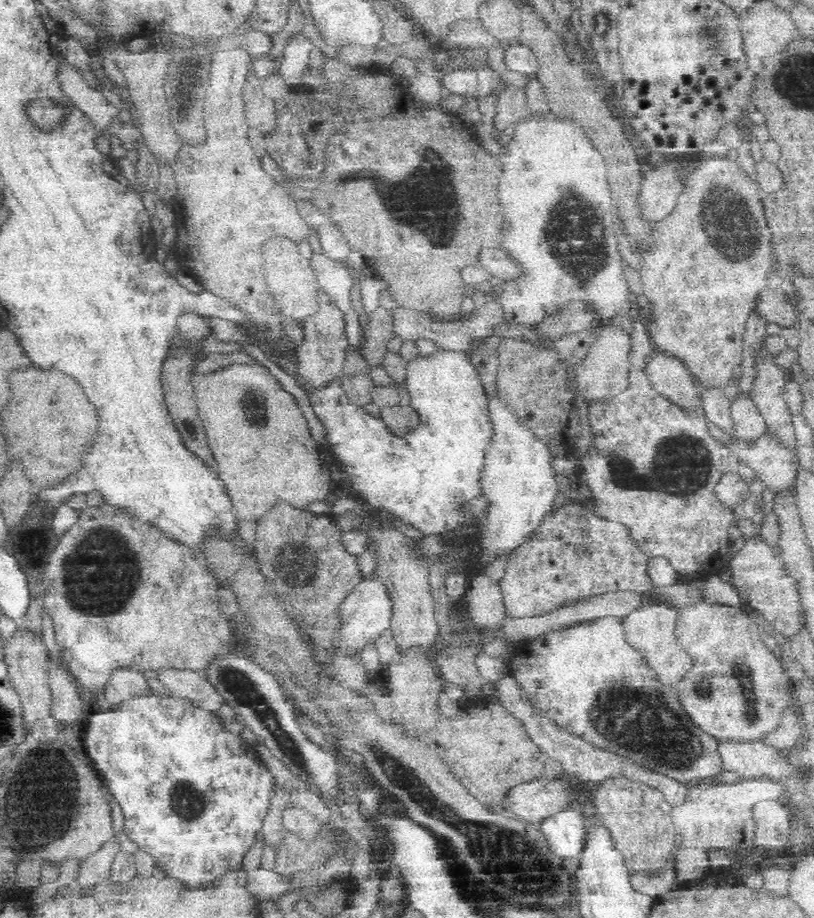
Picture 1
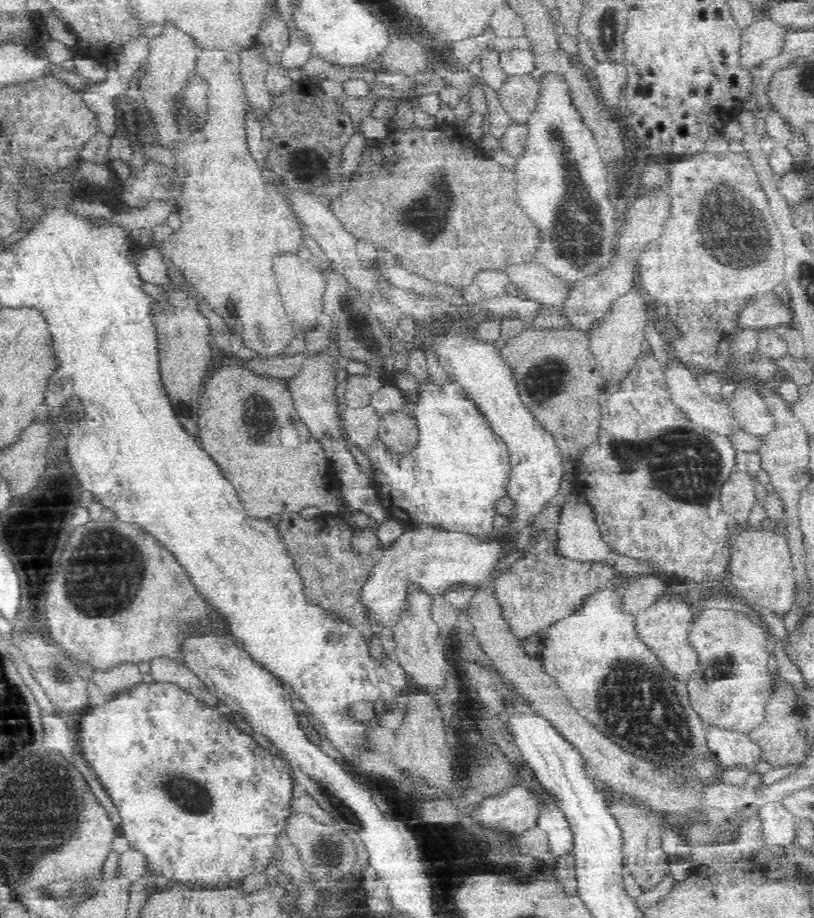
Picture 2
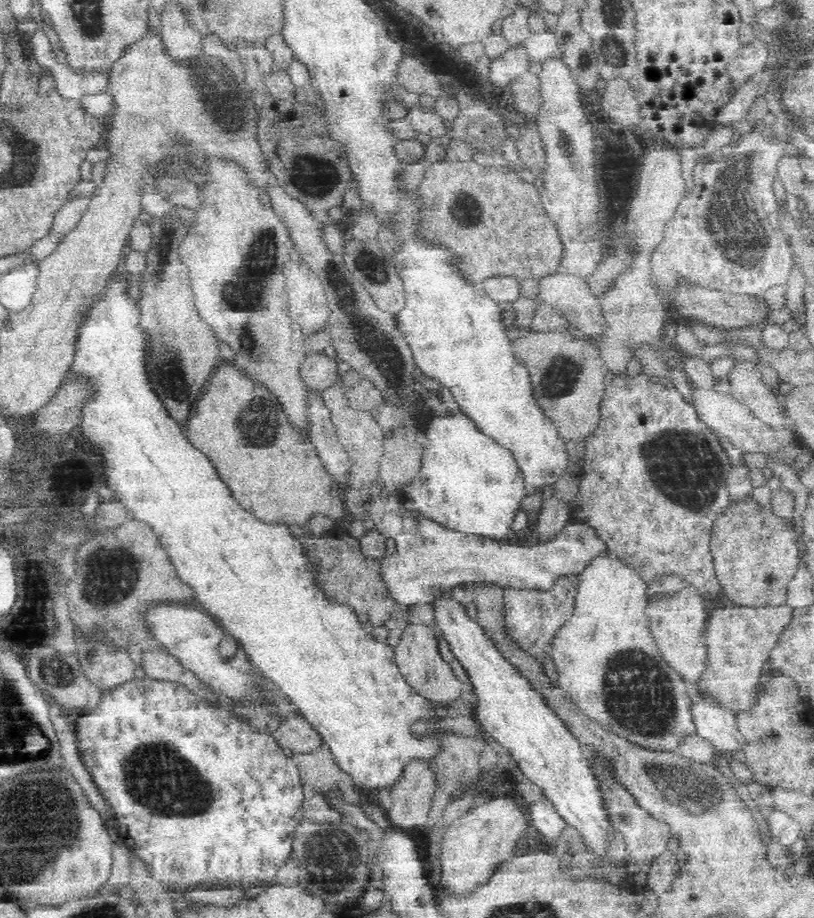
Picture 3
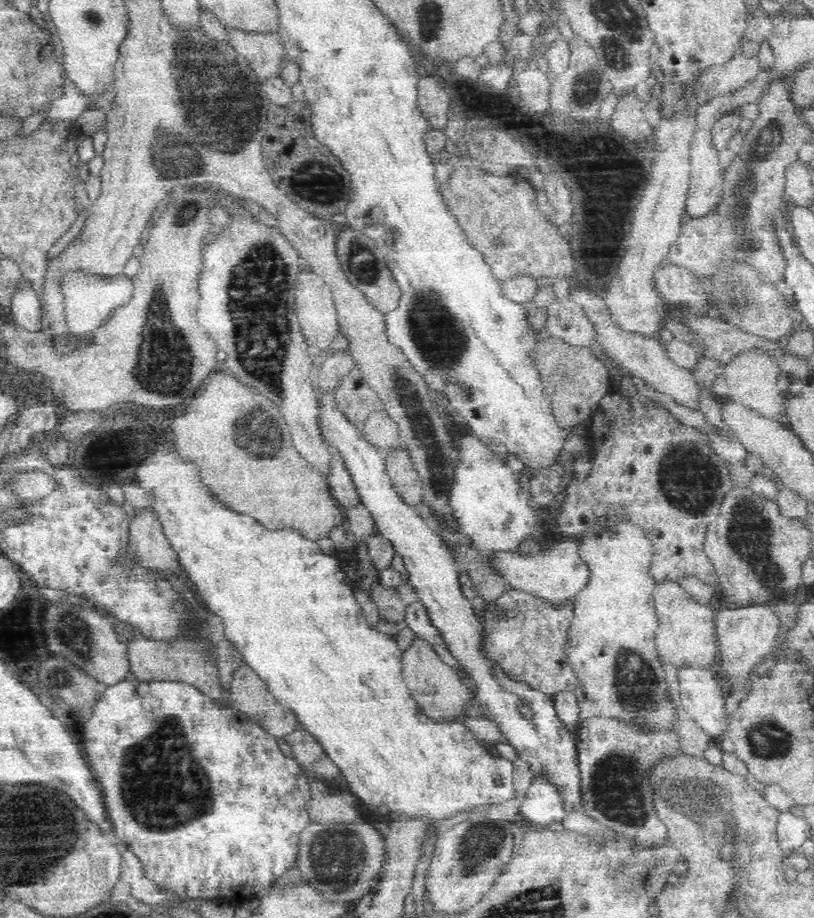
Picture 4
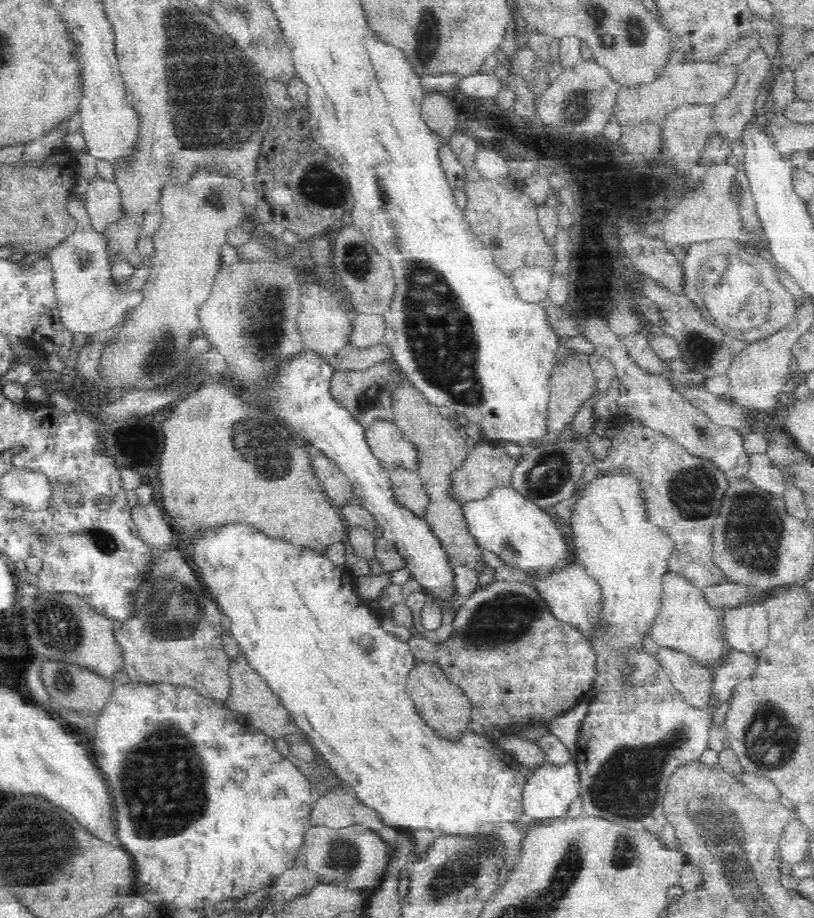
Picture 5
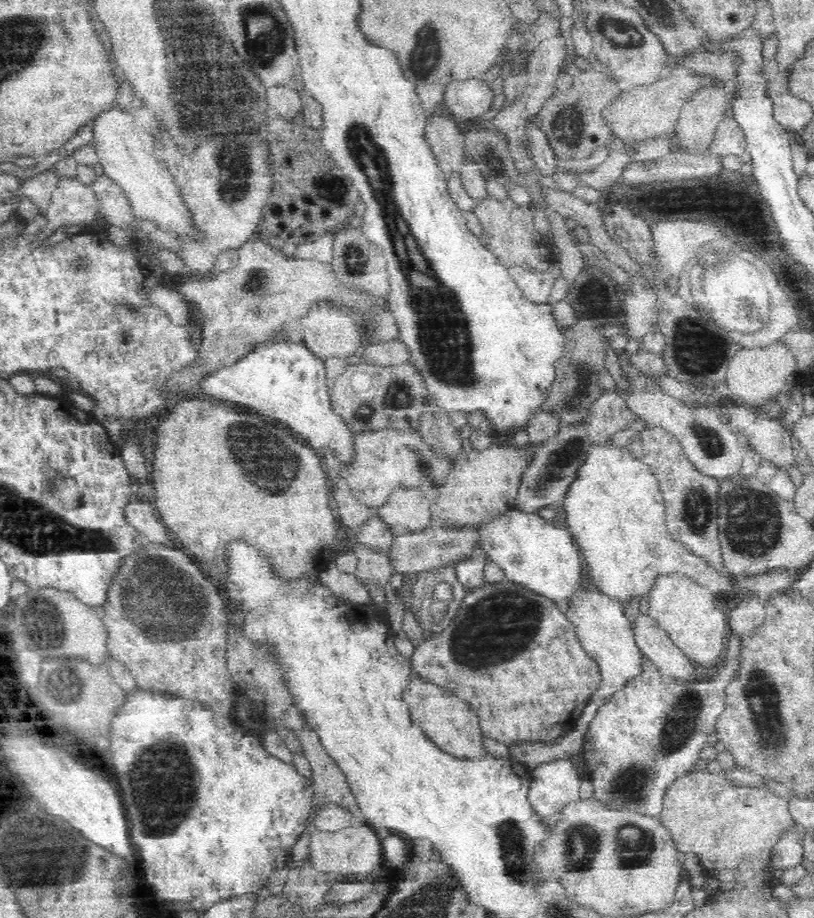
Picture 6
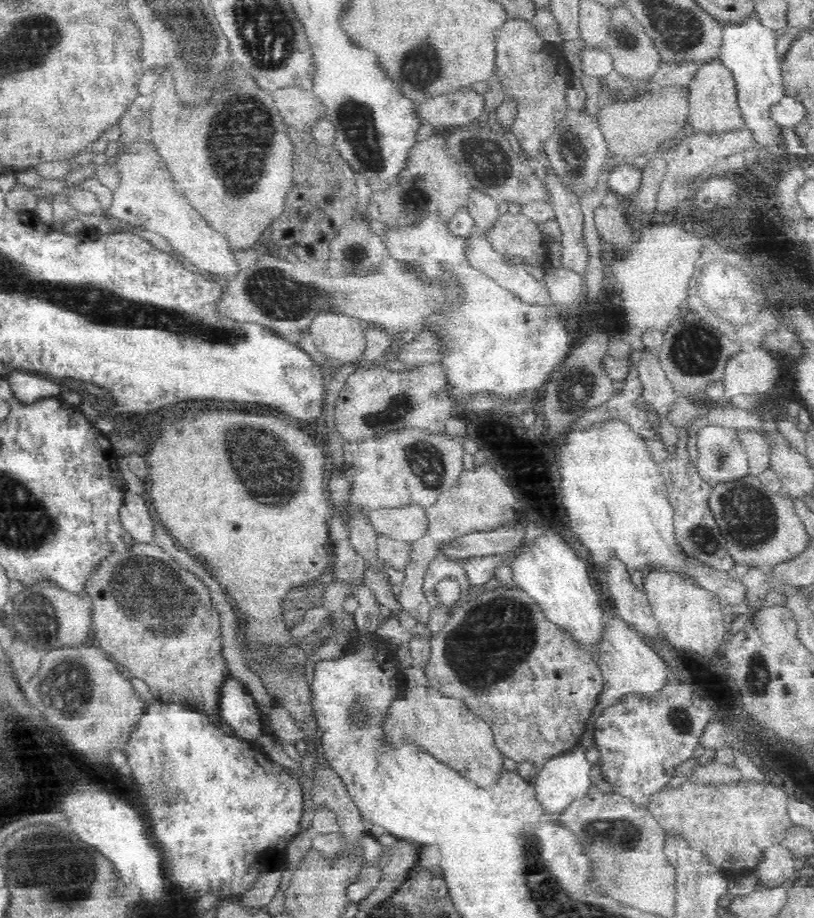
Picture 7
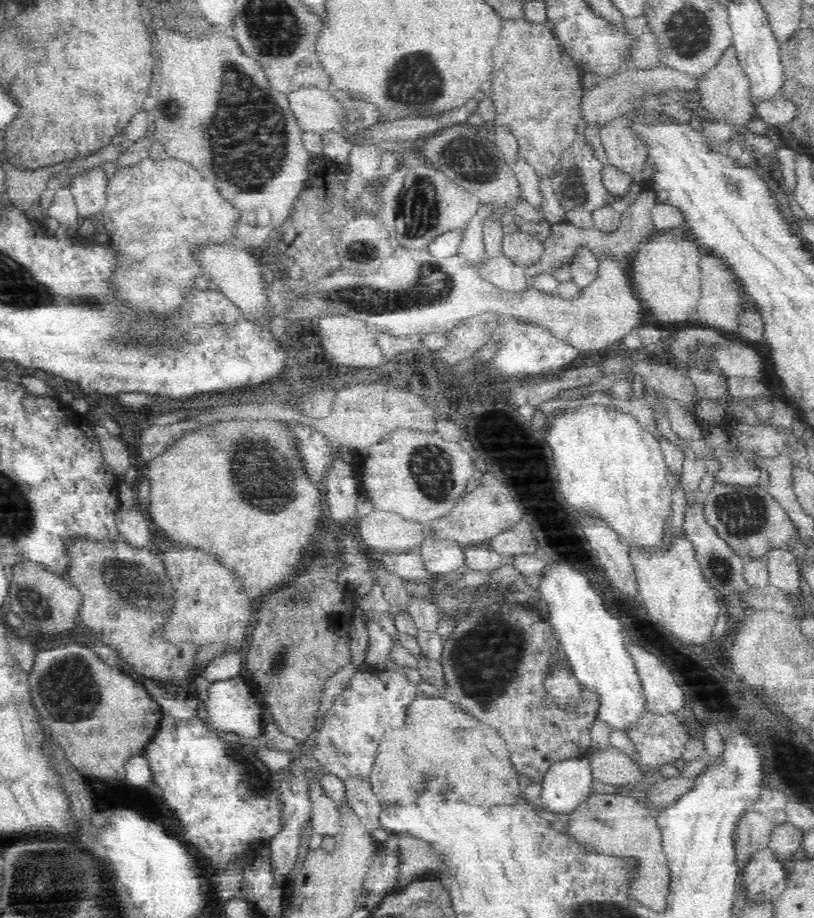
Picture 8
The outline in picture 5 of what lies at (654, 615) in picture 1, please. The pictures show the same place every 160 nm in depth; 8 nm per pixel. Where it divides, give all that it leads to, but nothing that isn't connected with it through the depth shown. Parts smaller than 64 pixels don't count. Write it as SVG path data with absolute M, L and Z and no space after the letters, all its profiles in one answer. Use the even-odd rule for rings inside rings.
M666 572L661 588L660 614L652 624L651 638L662 648L670 648L698 659L707 666L715 667L724 654L724 637L721 611L712 608L700 588L690 584L683 576Z

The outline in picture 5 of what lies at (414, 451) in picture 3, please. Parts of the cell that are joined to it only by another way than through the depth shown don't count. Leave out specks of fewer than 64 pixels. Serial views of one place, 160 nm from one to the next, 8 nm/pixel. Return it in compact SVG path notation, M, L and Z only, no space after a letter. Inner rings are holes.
M398 465L393 468L390 478L396 499L419 517L424 517L429 498L417 471Z

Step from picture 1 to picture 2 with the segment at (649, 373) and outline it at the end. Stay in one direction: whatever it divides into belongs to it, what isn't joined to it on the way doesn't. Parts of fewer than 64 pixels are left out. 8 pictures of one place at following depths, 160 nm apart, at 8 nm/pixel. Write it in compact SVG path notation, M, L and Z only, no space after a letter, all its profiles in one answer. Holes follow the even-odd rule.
M672 359L668 362L668 366L663 370L663 380L665 380L665 389L669 394L670 400L674 406L677 406L688 420L696 423L700 427L704 427L707 432L712 431L716 434L732 436L740 431L737 420L731 415L727 402L716 402L712 400L698 384L695 372L690 371L679 361Z

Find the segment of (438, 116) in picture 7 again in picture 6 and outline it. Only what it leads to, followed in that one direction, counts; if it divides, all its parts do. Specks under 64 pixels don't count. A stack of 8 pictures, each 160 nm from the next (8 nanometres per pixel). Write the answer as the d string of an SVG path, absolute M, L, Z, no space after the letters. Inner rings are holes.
M481 78L455 80L446 85L441 107L454 118L472 119L490 110L494 92Z

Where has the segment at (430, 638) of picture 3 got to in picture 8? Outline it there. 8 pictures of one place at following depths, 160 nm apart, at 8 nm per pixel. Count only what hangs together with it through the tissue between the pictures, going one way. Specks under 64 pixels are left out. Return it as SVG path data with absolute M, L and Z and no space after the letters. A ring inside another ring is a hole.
M423 693L416 694L416 698L406 708L406 718L402 728L388 730L380 746L377 746L376 758L369 772L369 781L372 790L378 795L379 801L393 803L398 799L413 799L412 788L416 780L410 780L410 776L404 776L404 772L410 772L410 768L432 772L438 776L448 776L454 786L454 800L466 800L468 804L490 806L496 803L513 803L515 798L522 794L518 781L518 772L514 769L504 739L496 731L496 728L477 720L474 715L465 712L463 708L446 700L442 695L438 698L424 696Z

